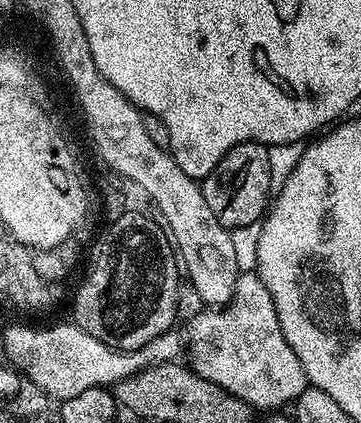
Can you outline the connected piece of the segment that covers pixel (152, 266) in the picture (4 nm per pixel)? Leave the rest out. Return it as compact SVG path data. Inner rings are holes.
M128 210L121 218L108 223L95 253L91 256L87 277L80 282L79 289L75 292L74 323L93 334L93 338L120 352L137 350L145 346L145 342L153 342L153 338L172 331L174 324L171 323L174 322L175 311L179 308L181 268L177 263L177 252L160 221L155 220L150 220L134 210Z

